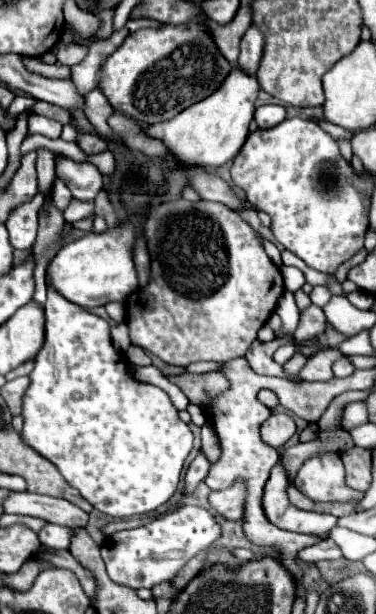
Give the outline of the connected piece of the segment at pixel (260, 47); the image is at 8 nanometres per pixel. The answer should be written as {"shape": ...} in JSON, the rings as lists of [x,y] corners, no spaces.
{"shape":[[[250,25],[248,31],[242,37],[238,65],[246,73],[256,75],[258,65],[260,65],[260,59],[262,59],[262,53],[264,53],[264,35],[262,35],[262,31],[256,25]]]}

